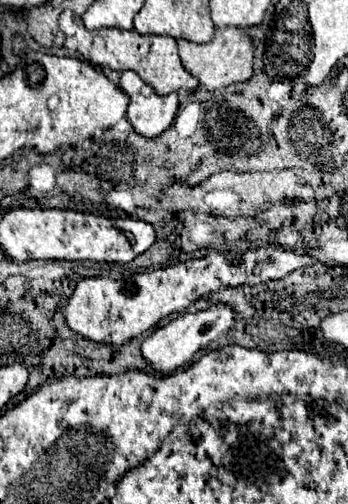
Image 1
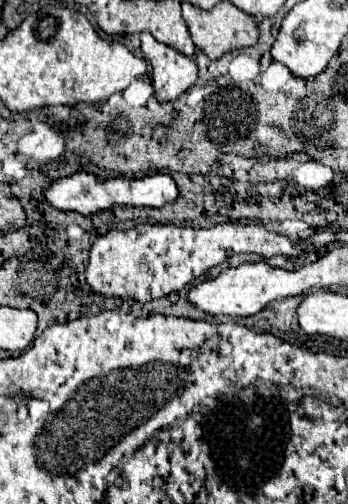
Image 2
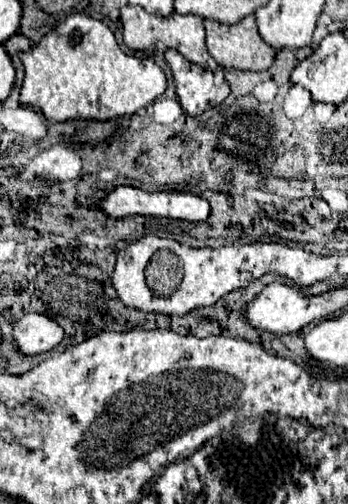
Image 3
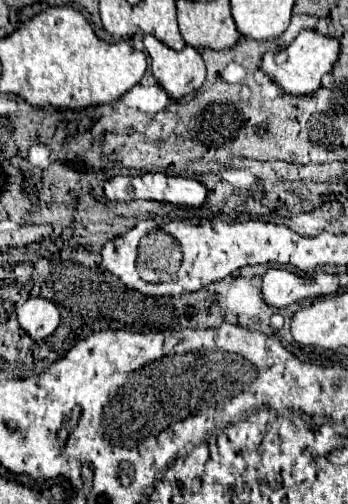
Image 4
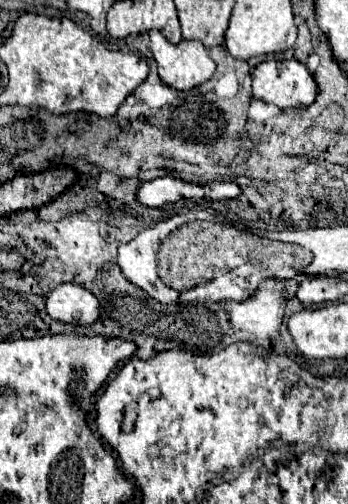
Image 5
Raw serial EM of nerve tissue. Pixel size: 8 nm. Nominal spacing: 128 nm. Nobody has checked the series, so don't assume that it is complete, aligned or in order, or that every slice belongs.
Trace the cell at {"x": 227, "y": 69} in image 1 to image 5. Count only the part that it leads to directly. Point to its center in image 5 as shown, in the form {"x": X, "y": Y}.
{"x": 203, "y": 18}

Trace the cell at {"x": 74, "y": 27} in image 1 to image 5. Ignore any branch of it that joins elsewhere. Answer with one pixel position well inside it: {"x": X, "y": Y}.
{"x": 157, "y": 11}

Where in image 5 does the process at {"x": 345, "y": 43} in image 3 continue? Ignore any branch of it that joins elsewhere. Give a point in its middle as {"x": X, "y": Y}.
{"x": 288, "y": 84}

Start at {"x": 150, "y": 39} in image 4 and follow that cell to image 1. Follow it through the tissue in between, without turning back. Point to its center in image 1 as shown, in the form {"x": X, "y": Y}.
{"x": 151, "y": 115}

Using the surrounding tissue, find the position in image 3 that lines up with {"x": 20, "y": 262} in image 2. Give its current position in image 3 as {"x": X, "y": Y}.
{"x": 36, "y": 273}

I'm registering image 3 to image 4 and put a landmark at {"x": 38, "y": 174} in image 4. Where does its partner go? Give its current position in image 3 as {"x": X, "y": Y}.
{"x": 58, "y": 185}

